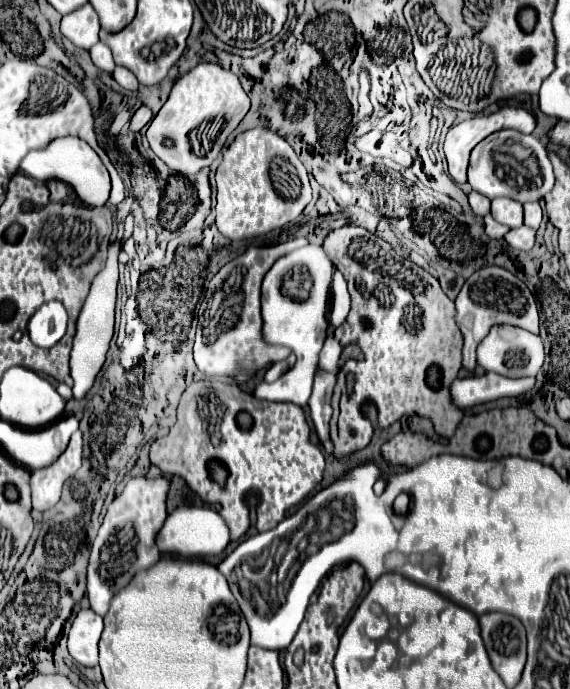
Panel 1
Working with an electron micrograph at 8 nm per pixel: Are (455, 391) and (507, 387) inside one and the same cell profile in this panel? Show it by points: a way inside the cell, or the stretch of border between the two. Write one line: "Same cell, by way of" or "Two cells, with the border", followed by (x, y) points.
Same cell, by way of (466, 386), (476, 386)

